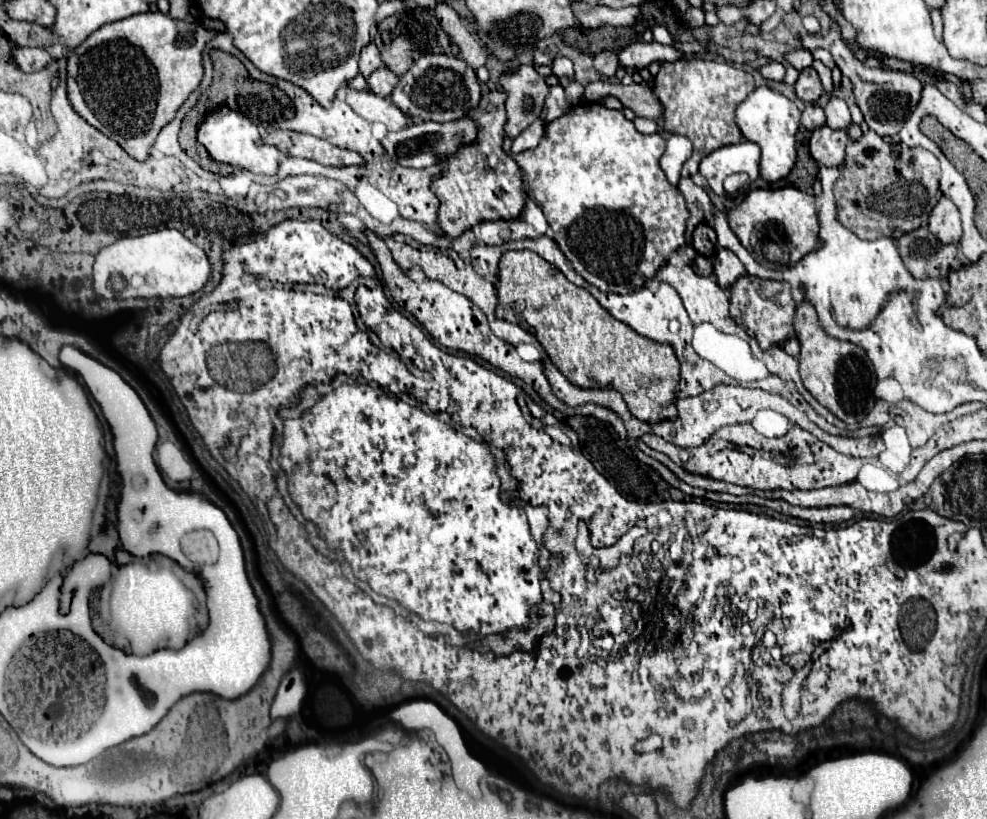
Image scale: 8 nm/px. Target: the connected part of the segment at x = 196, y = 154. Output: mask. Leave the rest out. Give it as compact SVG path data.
M213 49L213 51L211 51L211 59L213 59L213 65L215 65L213 83L211 83L211 87L201 95L199 103L185 115L187 121L183 121L183 125L181 125L179 143L181 143L183 151L185 151L189 157L193 157L203 169L209 169L209 171L219 173L219 175L229 175L229 173L233 171L233 167L227 165L227 163L219 163L219 161L211 159L211 155L207 153L207 149L197 141L197 127L199 127L199 123L205 119L205 115L209 115L209 113L215 111L217 107L229 105L233 111L237 111L237 113L241 113L241 115L247 115L253 123L265 123L265 127L267 127L267 125L275 125L275 123L279 123L279 121L283 121L283 119L293 117L293 115L295 115L295 113L293 113L295 107L293 107L293 103L291 103L289 97L287 97L287 99L283 97L281 91L279 91L279 101L277 101L277 99L275 99L275 89L273 89L273 85L263 83L263 81L253 81L253 79L249 77L245 65L243 65L239 59L235 59L233 55L227 55L227 53L223 53L223 51Z

